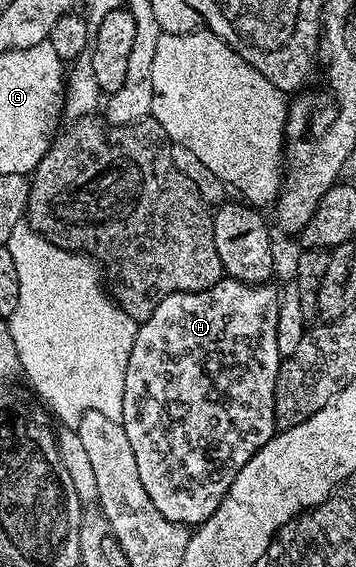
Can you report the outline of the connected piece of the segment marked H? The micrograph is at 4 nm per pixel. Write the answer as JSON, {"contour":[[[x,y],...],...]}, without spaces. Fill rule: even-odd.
{"contour":[[[225,277],[209,290],[166,296],[166,300],[162,300],[162,304],[154,308],[154,312],[146,321],[139,323],[136,339],[130,352],[130,360],[126,364],[126,380],[122,392],[122,425],[126,432],[126,440],[130,440],[130,448],[134,452],[142,488],[146,488],[146,496],[150,496],[154,508],[158,508],[158,512],[162,512],[166,520],[178,522],[181,526],[189,528],[199,526],[215,512],[218,504],[222,504],[238,472],[242,472],[242,468],[246,468],[249,460],[278,433],[274,416],[274,392],[282,361],[278,352],[279,307],[280,290],[272,287],[272,284],[249,284]]]}

